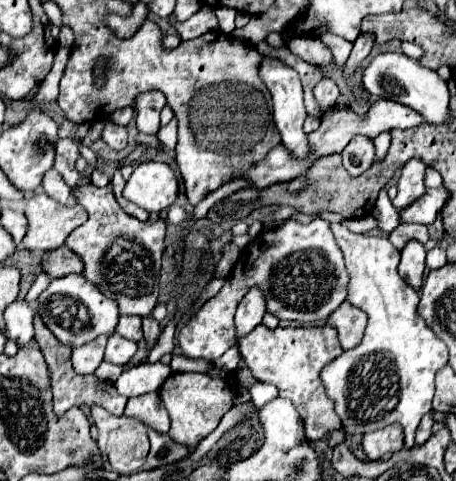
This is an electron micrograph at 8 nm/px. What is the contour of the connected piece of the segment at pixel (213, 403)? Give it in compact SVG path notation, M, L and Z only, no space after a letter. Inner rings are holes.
M173 373L159 389L159 395L171 417L169 437L175 443L185 443L187 447L195 447L201 439L205 439L219 425L225 411L233 407L233 395L227 383L205 373Z

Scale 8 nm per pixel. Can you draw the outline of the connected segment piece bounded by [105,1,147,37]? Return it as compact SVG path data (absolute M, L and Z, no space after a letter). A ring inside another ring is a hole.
M139 1L127 19L119 17L119 15L109 15L105 19L105 23L117 33L117 37L129 37L137 31L137 27L143 23L145 17L147 17L147 7L145 7L145 3Z

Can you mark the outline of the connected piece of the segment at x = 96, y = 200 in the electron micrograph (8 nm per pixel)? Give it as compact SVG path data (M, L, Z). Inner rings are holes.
M93 183L81 185L75 191L79 203L87 209L89 219L87 225L77 227L69 237L67 237L67 247L73 249L77 255L81 255L85 263L83 275L93 281L105 295L113 297L119 303L119 315L139 315L139 317L151 317L157 299L159 299L159 271L161 271L161 255L163 255L163 239L165 239L165 221L155 221L155 223L141 223L135 217L127 215L115 195L113 189L105 187L99 189Z

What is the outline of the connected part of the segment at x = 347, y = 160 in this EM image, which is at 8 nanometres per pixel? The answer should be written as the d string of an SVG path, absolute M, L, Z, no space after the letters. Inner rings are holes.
M357 135L349 141L349 145L343 149L341 153L343 157L343 167L347 169L347 173L351 177L357 177L361 173L365 173L373 159L375 159L375 145L373 139L365 137L365 135Z

